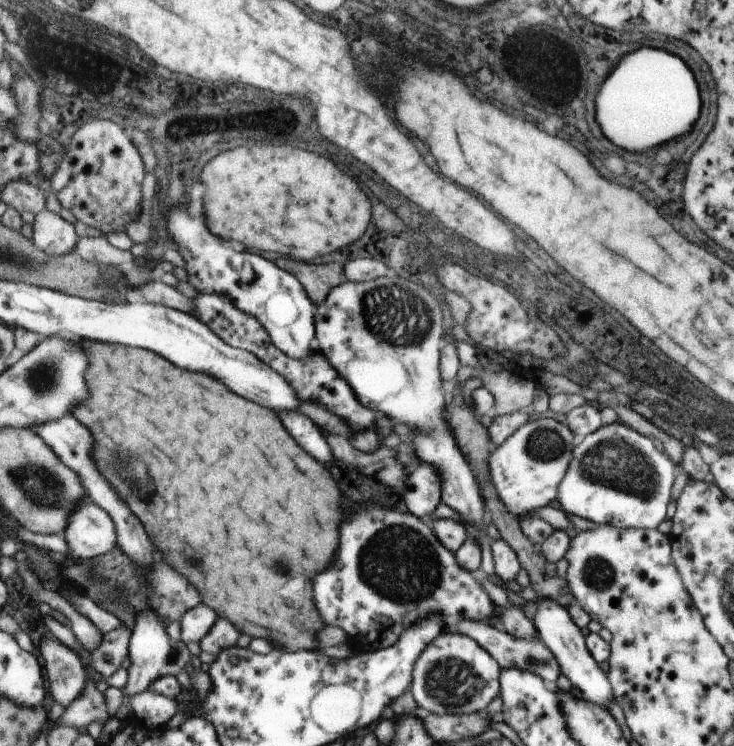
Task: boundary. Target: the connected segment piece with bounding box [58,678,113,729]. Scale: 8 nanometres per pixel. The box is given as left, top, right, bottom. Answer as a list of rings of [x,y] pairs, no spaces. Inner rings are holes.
[[[89,678],[85,694],[67,709],[58,725],[64,724],[79,729],[88,727],[94,722],[101,722],[106,726],[112,718],[110,704],[106,706],[106,694],[102,694],[96,688],[96,682]]]

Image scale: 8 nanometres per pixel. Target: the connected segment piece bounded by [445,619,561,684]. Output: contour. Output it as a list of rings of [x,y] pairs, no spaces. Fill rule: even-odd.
[[[465,619],[458,622],[458,624],[446,626],[445,630],[473,639],[483,650],[488,651],[497,662],[500,662],[502,667],[525,669],[533,674],[540,675],[541,678],[544,678],[551,684],[554,684],[561,675],[560,666],[557,664],[557,660],[554,659],[553,652],[539,638],[536,638],[536,636],[533,640],[518,639],[500,630],[500,628],[490,626],[488,623],[473,622]]]

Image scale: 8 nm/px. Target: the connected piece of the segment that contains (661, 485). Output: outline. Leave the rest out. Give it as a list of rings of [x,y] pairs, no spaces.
[[[614,423],[601,426],[599,430],[586,435],[582,443],[574,447],[572,452],[573,458],[570,460],[569,469],[565,473],[565,478],[562,478],[561,485],[557,487],[555,505],[558,509],[561,509],[566,515],[578,516],[584,520],[592,521],[596,525],[609,525],[622,529],[656,529],[664,521],[664,518],[666,518],[666,506],[668,506],[668,500],[670,500],[670,488],[672,488],[672,482],[674,482],[674,466],[676,464],[672,464],[668,456],[664,456],[662,452],[659,452],[648,437],[641,436],[629,426]]]

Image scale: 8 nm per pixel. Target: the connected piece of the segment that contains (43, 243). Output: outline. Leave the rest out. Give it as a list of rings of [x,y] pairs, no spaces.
[[[46,210],[37,216],[35,225],[35,244],[43,249],[50,257],[64,257],[76,252],[80,243],[78,230],[72,222]]]

